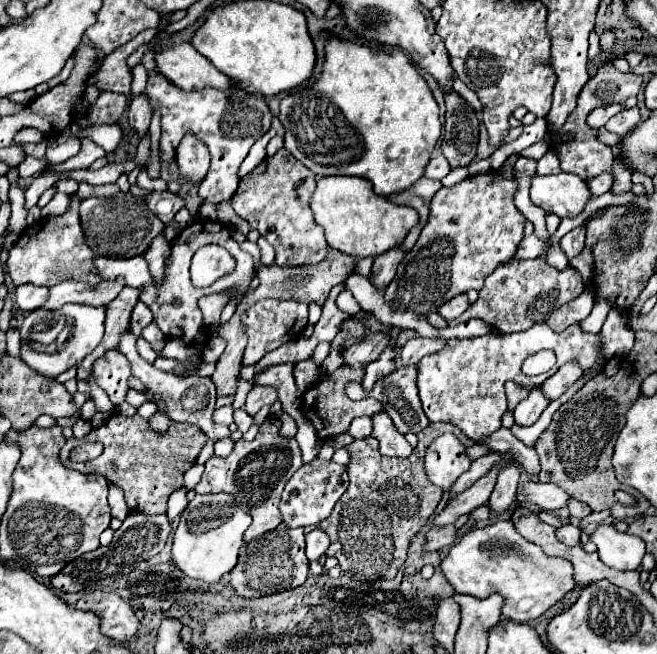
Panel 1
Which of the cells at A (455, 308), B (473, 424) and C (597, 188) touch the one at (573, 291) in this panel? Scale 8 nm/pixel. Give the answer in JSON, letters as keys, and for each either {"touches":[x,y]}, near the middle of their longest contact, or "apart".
{"A":{"touches":[460,315]},"B":{"touches":[524,330]},"C":"apart"}

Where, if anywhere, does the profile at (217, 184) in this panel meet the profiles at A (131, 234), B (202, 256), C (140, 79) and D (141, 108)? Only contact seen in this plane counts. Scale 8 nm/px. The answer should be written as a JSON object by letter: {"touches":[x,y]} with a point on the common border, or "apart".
{"A":"apart","B":"apart","C":{"touches":[146,81]},"D":{"touches":[149,100]}}

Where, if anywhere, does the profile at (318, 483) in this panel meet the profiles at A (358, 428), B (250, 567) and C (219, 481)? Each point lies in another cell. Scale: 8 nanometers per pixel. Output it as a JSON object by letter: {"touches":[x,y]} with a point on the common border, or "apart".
{"A":"apart","B":{"touches":[293,527]},"C":{"touches":[282,493]}}

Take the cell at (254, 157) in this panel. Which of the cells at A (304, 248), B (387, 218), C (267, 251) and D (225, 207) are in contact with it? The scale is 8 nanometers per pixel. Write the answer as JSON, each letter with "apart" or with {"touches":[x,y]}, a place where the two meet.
{"A":{"touches":[253,168]},"B":"apart","C":"apart","D":"apart"}

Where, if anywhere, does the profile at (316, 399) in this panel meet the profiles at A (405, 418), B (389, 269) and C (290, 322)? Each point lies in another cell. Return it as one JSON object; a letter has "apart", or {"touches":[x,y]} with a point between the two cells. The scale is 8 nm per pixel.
{"A":{"touches":[360,399]},"B":"apart","C":"apart"}

